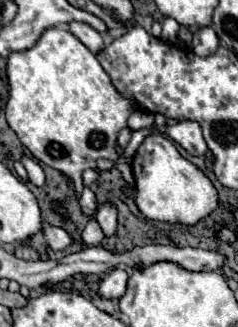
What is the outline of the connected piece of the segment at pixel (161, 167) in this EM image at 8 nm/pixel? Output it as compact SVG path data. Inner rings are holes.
M151 134L143 140L133 158L133 176L135 176L135 204L151 220L195 226L199 220L209 216L217 204L219 194L213 182L189 160L185 160L171 138L161 134Z

